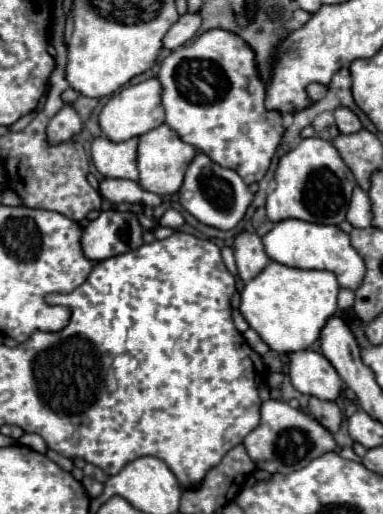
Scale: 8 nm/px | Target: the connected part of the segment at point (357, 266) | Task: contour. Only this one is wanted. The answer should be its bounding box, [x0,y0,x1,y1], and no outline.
[261,219,365,289]

